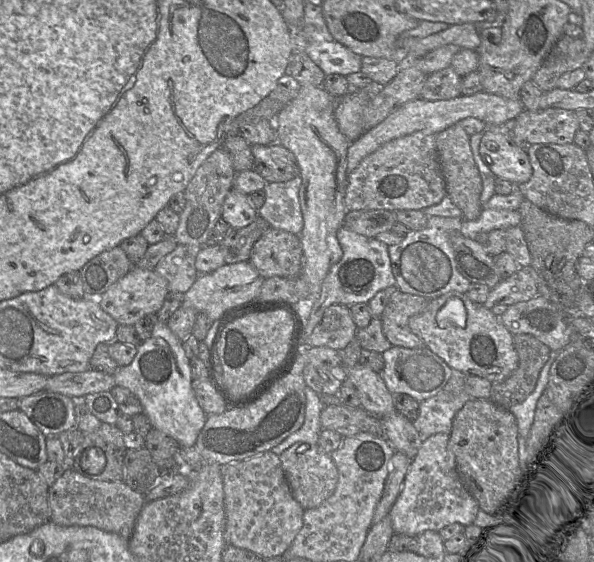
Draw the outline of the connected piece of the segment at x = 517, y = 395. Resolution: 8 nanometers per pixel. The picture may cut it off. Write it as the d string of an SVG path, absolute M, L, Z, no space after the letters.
M529 334L514 335L513 342L519 358L518 368L506 380L491 383L490 400L507 410L522 403L535 390L551 352L548 346Z

